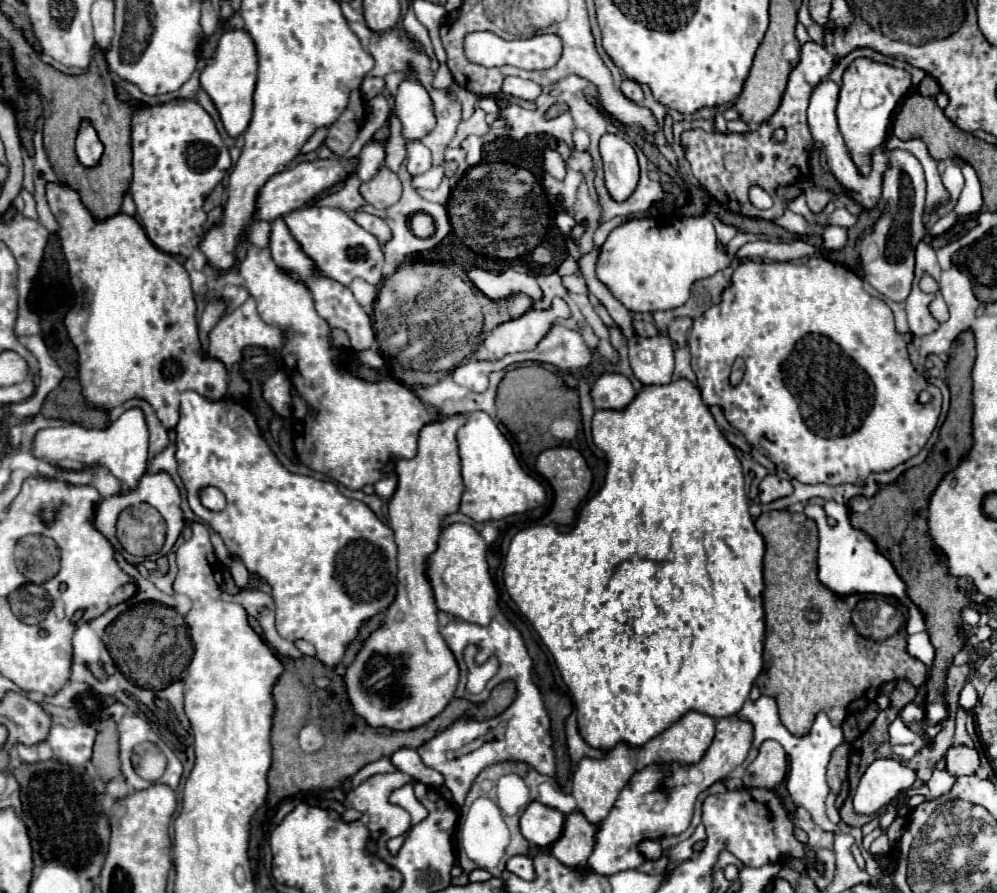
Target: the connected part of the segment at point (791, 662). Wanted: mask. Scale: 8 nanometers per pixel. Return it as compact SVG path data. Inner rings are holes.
M765 511L755 519L755 527L765 539L765 651L757 685L763 693L775 697L781 721L793 735L809 731L817 715L815 707L825 711L829 721L839 727L845 717L867 709L883 683L907 679L915 687L921 687L927 681L925 663L907 653L905 629L885 643L863 641L851 625L851 609L859 601L859 595L839 597L819 583L819 535L813 519L805 513ZM807 611L819 611L819 619L807 621Z

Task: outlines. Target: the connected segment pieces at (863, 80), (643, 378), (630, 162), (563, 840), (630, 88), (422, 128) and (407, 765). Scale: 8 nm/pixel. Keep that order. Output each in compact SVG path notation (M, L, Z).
M859 57L855 59L843 73L843 85L841 85L841 93L839 93L839 103L837 103L837 121L841 135L845 139L845 145L851 151L853 161L857 163L861 173L869 173L869 155L883 145L883 141L887 139L887 131L889 131L889 119L893 109L897 107L899 99L911 89L911 73L905 69L897 69L893 65L887 63L877 63L871 61L869 57Z
M665 335L629 339L629 363L643 385L667 385L673 375L673 345Z
M605 133L599 147L607 189L615 201L625 201L639 181L639 163L633 143L627 137Z
M573 811L565 817L563 835L551 845L551 855L557 857L563 865L587 871L587 857L593 849L593 835L597 827L591 825L579 811Z
M623 79L623 83L621 83L619 89L621 89L623 95L625 95L627 99L631 99L633 103L641 103L641 101L643 101L643 91L641 91L641 85L639 85L639 83L635 83L635 81L631 81L631 79Z
M403 81L395 95L395 109L403 125L405 139L419 139L427 135L433 125L433 109L427 91L415 81Z
M399 749L397 753L391 755L391 763L399 771L411 775L415 781L419 781L419 783L423 783L427 787L441 787L443 785L443 775L439 775L439 771L427 767L421 761L421 757L419 757L419 753L415 749Z

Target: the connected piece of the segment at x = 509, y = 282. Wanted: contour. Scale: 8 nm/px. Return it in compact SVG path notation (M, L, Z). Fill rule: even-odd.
M465 265L469 281L491 301L501 301L517 293L529 295L533 301L541 299L541 289L535 275L517 267L505 267L501 271L489 271L481 265Z

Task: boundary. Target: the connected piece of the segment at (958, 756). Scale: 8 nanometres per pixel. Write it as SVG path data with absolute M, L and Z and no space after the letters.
M953 745L947 751L947 771L955 777L961 775L971 775L977 771L979 767L979 753L975 747L967 747L967 745Z

